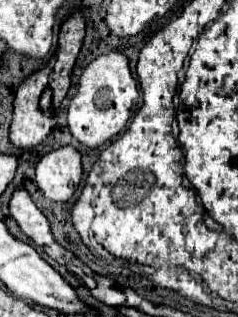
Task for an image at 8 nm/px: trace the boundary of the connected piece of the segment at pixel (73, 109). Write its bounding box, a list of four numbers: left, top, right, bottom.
[68,51,138,149]

